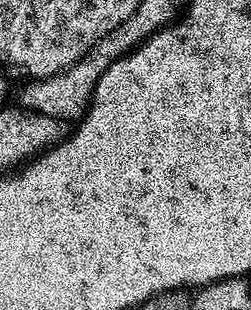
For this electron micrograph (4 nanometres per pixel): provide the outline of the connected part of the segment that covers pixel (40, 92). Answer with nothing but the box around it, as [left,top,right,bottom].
[17,23,154,121]

